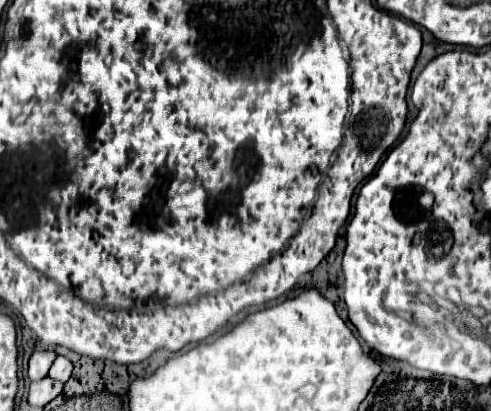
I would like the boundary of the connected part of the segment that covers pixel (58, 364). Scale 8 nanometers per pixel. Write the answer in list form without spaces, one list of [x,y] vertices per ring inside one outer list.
[[[58,356],[58,358],[54,360],[50,372],[48,372],[48,378],[58,380],[58,382],[64,384],[64,382],[70,378],[70,372],[72,372],[72,364],[70,364],[70,360],[68,360],[66,356]]]

